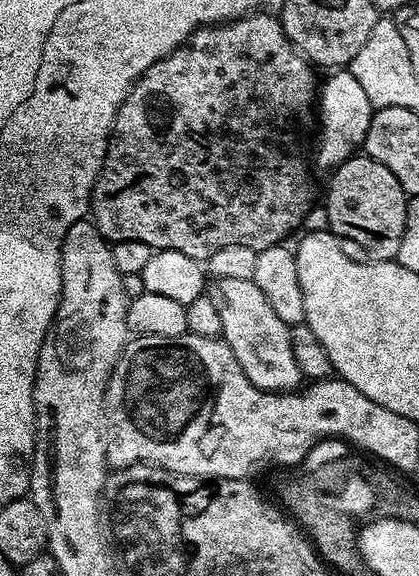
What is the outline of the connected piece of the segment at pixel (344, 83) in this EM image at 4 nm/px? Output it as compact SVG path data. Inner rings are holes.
M349 72L331 74L334 75L323 86L321 83L316 98L316 122L318 118L318 126L322 129L322 139L318 142L318 162L326 172L332 172L341 162L347 162L357 151L354 149L365 143L368 124L375 112L356 76Z

